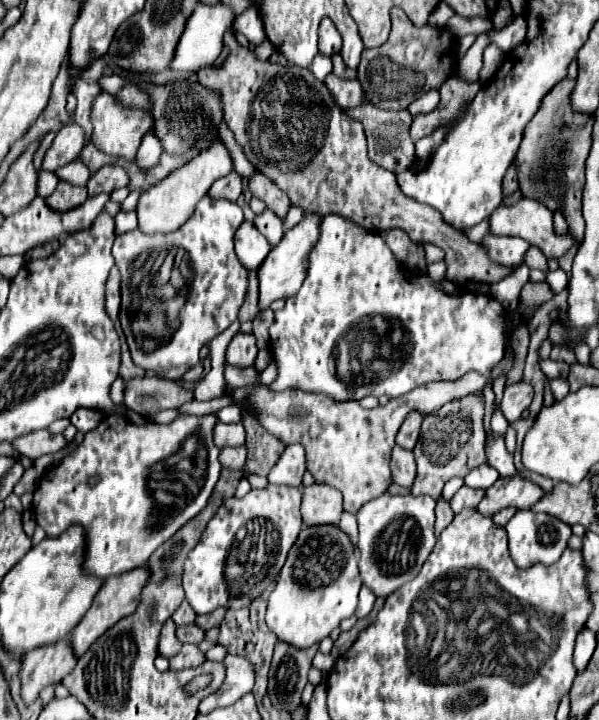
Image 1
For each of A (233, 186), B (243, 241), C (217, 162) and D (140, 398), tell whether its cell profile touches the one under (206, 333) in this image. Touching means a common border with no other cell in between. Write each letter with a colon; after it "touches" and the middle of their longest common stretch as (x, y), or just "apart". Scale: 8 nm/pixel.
A: touches (221, 197)
B: touches (234, 249)
C: touches (179, 225)
D: touches (166, 378)

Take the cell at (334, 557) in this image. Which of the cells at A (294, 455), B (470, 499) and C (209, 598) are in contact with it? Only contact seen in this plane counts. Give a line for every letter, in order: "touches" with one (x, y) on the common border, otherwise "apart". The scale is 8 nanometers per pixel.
A: apart
B: apart
C: touches (285, 559)

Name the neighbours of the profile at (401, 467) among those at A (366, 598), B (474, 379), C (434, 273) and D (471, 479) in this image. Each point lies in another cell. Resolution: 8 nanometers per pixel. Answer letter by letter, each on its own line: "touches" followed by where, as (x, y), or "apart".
A: apart
B: touches (389, 465)
C: apart
D: apart

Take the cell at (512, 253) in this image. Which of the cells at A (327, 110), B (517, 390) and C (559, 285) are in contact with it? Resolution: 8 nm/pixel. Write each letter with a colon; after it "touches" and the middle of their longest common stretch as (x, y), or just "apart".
A: touches (493, 259)
B: apart
C: apart

